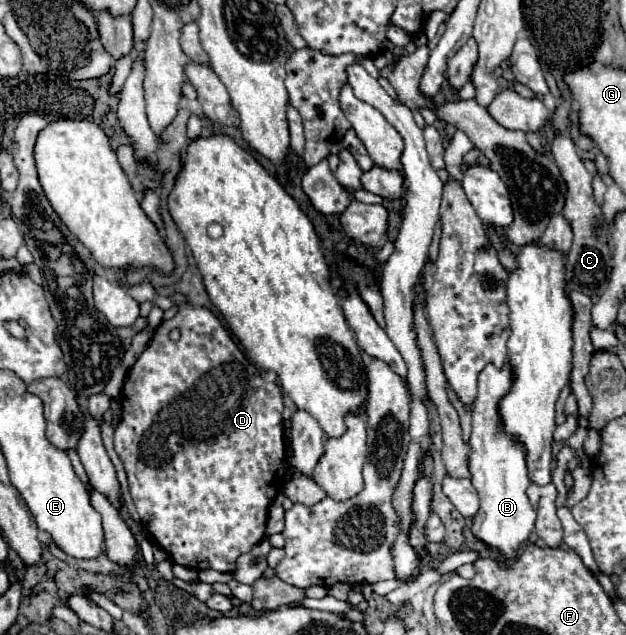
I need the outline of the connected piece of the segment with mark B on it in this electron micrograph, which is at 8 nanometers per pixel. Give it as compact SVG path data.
M506 362L502 368L496 368L492 364L484 366L484 370L478 374L478 394L474 400L470 436L470 474L472 484L480 496L480 512L474 516L472 532L488 546L498 548L504 560L514 560L518 556L518 548L522 546L522 542L528 540L536 520L536 512L526 496L530 478L526 468L524 444L516 436L504 432L502 418L498 414L500 400L504 398L504 394L508 394L512 382L514 370L510 362Z

